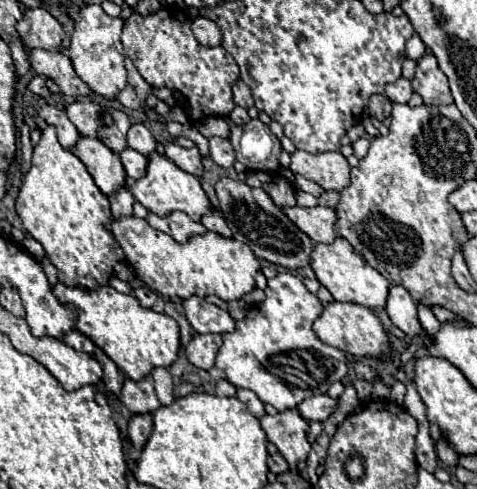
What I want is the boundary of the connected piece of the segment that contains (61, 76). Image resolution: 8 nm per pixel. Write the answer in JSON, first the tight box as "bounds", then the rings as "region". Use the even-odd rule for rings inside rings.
{"bounds":[30,49,90,97],"region":[[[32,49],[30,63],[36,69],[36,73],[50,77],[60,87],[60,93],[70,95],[70,97],[90,95],[90,87],[76,75],[70,57],[64,51],[52,53],[44,49]]]}

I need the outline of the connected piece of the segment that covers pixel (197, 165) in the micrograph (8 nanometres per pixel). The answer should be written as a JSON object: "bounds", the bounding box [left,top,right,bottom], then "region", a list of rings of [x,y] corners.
{"bounds":[166,143,204,177],"region":[[[168,143],[166,145],[166,155],[170,161],[174,161],[182,171],[194,175],[194,177],[202,177],[204,175],[204,167],[202,167],[202,157],[196,149],[182,149],[176,143]]]}

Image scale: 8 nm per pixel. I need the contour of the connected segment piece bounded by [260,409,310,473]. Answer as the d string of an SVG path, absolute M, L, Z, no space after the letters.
M296 409L282 411L274 417L264 415L260 423L268 441L274 443L278 451L284 455L284 459L288 461L290 471L298 473L296 463L304 461L310 453L310 441L306 437L310 423Z

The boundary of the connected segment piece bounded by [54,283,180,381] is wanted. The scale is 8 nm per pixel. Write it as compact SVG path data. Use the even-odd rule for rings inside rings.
M58 283L54 295L62 303L72 303L78 309L78 331L88 335L116 365L134 381L150 375L156 367L170 367L180 351L180 327L166 313L140 307L134 295L118 293L114 287L100 287L96 291L80 291Z

